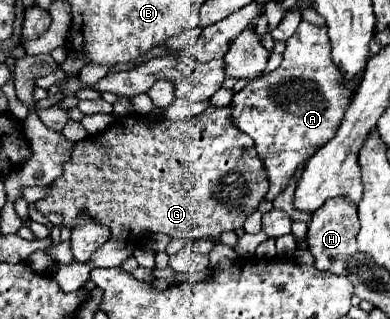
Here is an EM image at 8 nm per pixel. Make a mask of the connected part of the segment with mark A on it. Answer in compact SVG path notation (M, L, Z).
M301 21L297 31L287 39L283 63L275 71L255 77L249 85L235 93L231 101L231 117L233 123L255 141L257 155L267 169L267 201L273 201L285 189L285 185L289 185L295 171L303 167L309 157L313 157L315 151L337 133L359 83L361 77L347 85L345 77L331 61L327 27Z

